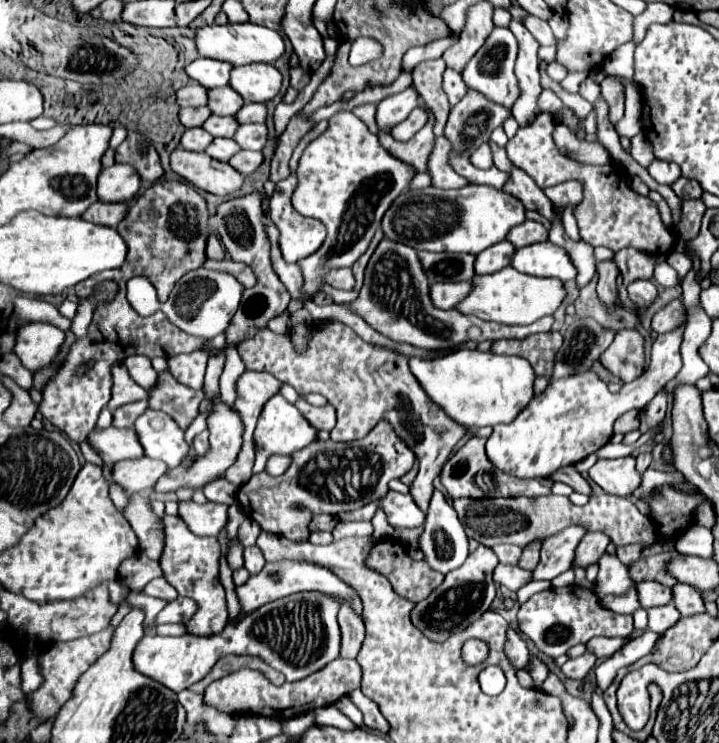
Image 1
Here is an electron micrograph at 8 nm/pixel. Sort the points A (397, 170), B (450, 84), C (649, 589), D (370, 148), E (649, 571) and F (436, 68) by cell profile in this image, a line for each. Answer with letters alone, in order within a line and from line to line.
A D
B
C
E
F

